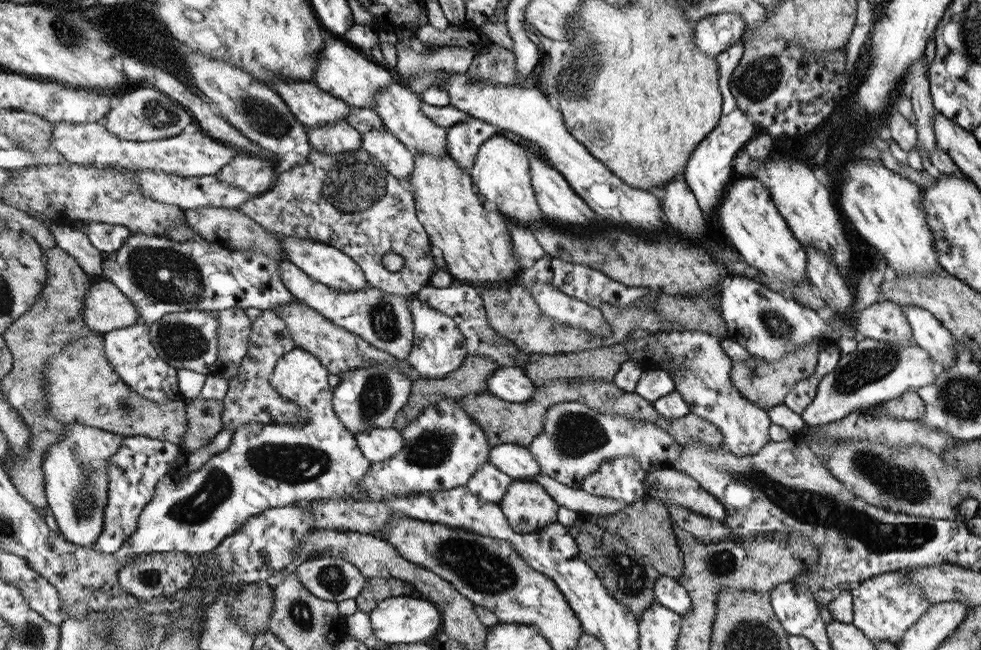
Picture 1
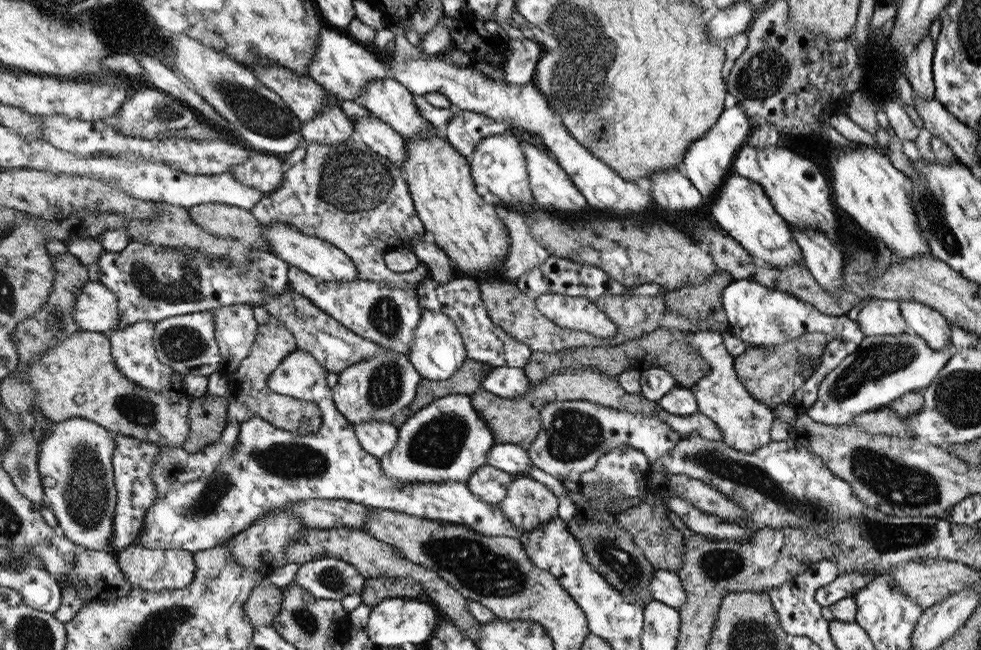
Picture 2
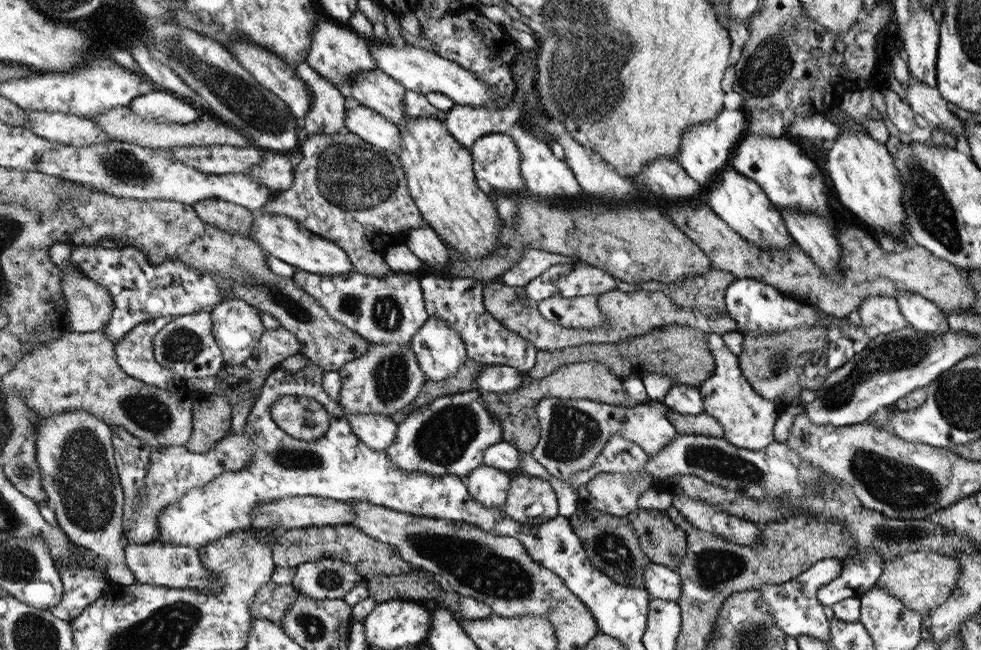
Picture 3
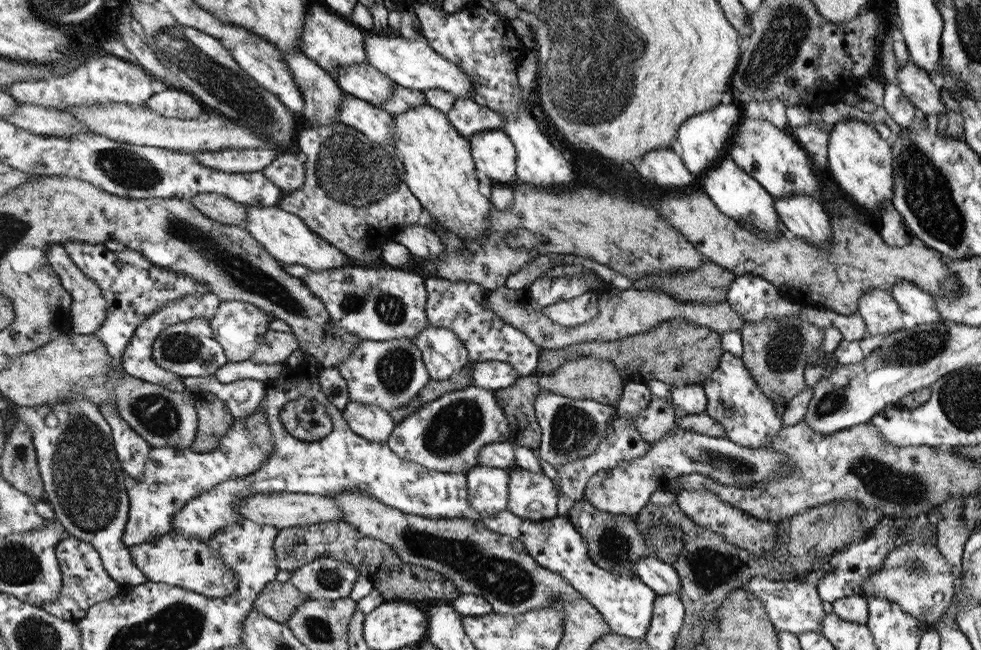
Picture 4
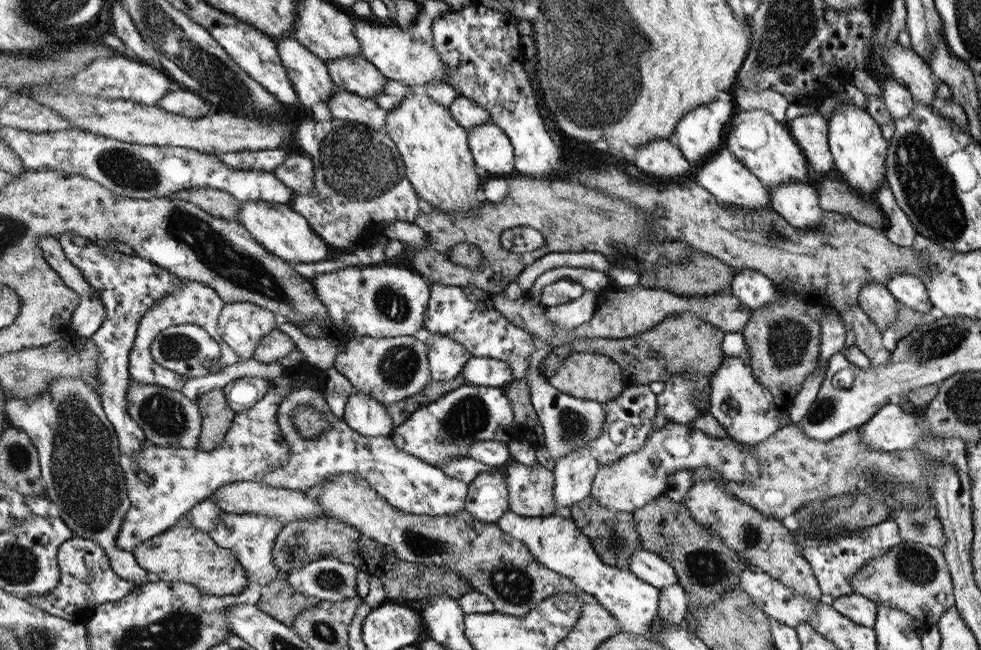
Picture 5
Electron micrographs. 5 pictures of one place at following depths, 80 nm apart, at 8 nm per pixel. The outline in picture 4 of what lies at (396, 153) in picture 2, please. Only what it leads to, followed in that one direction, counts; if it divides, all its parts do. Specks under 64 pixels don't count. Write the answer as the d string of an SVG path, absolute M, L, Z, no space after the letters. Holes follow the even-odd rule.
M347 93L338 116L339 121L360 131L374 143L392 143L392 118L393 115L382 107L374 107L373 104Z

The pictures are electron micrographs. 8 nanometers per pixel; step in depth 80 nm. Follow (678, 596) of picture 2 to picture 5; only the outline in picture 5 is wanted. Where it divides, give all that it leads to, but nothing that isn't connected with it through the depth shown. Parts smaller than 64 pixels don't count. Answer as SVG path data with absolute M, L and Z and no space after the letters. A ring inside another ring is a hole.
M640 548L632 556L629 568L636 576L643 578L648 584L659 590L672 587L679 582L675 568L660 556L659 553Z

